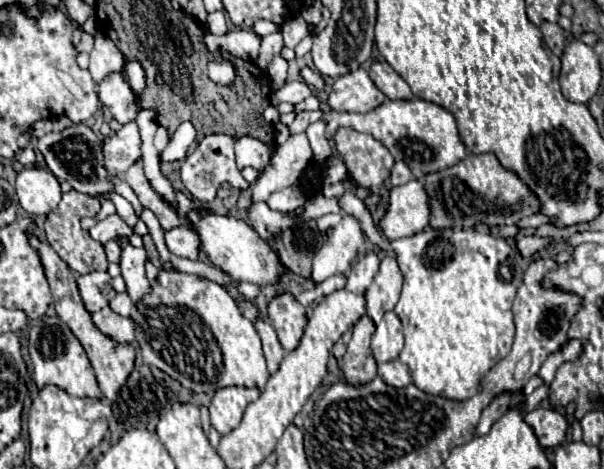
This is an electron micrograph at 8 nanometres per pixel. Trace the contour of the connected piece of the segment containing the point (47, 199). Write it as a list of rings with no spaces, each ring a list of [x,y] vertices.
[[[28,166],[16,178],[16,194],[30,216],[40,216],[58,206],[62,190],[50,170]]]

